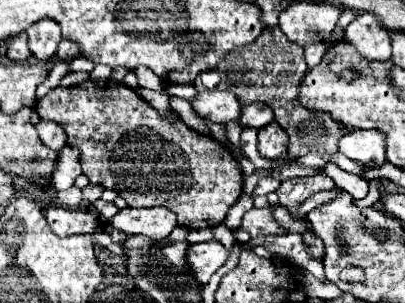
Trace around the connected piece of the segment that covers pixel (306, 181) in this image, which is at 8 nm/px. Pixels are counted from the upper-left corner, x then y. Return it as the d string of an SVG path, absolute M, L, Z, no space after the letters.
M315 175L315 177L295 177L295 179L287 179L281 183L281 187L277 189L279 201L291 209L297 211L297 207L311 197L313 193L319 191L327 191L327 189L335 189L335 183L331 177L327 175Z

